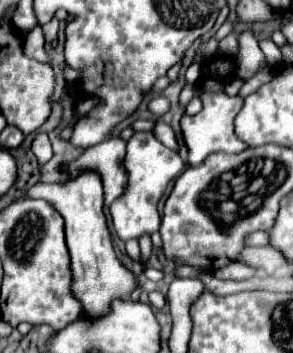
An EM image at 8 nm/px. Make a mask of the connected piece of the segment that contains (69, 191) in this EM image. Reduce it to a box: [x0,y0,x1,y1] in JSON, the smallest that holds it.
[24,173,136,319]

